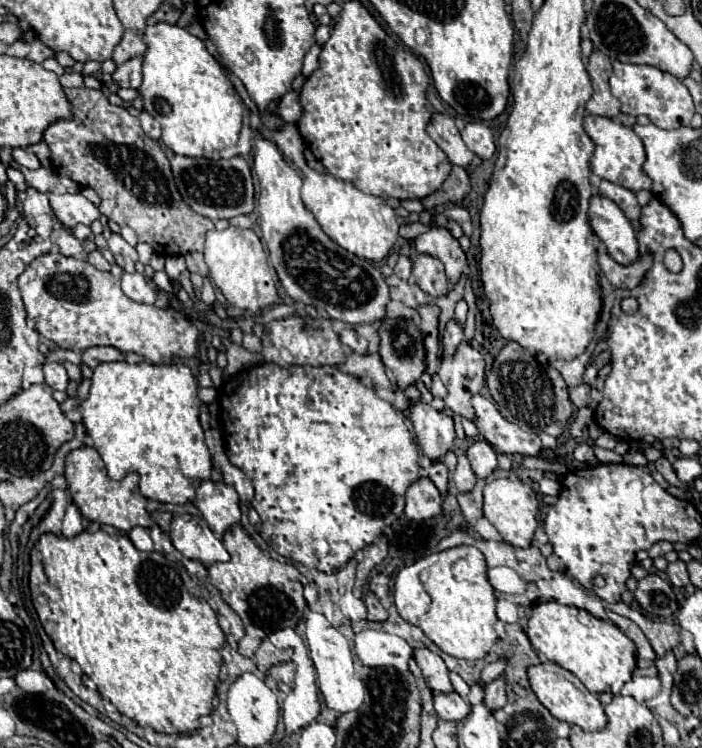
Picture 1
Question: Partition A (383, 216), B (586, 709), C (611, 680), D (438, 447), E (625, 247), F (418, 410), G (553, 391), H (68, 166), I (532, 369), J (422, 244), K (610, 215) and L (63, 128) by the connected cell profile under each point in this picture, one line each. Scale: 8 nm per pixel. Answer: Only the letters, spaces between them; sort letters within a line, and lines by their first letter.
A
B
C
D F
E K
G I
H L
J

